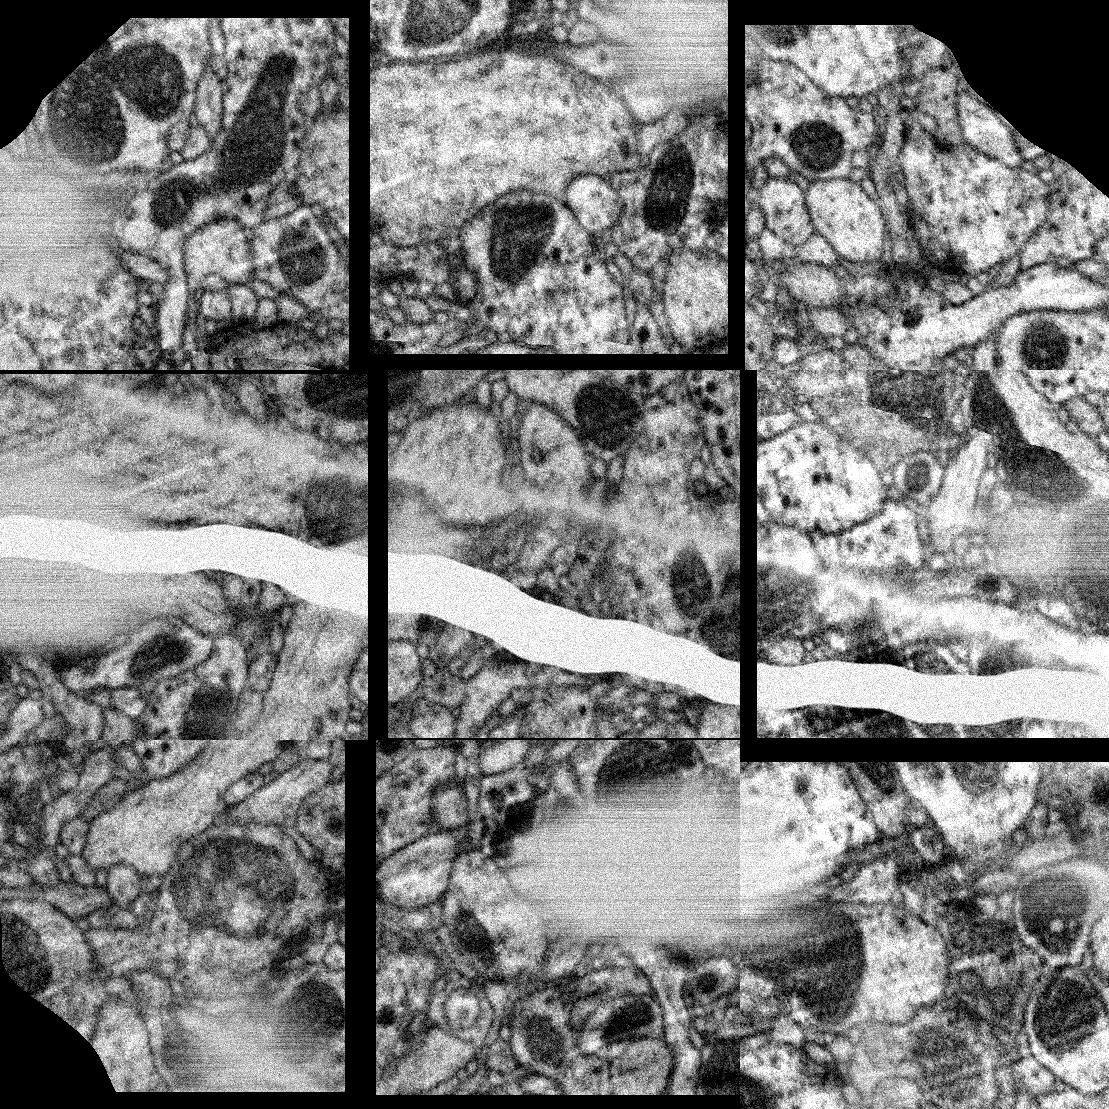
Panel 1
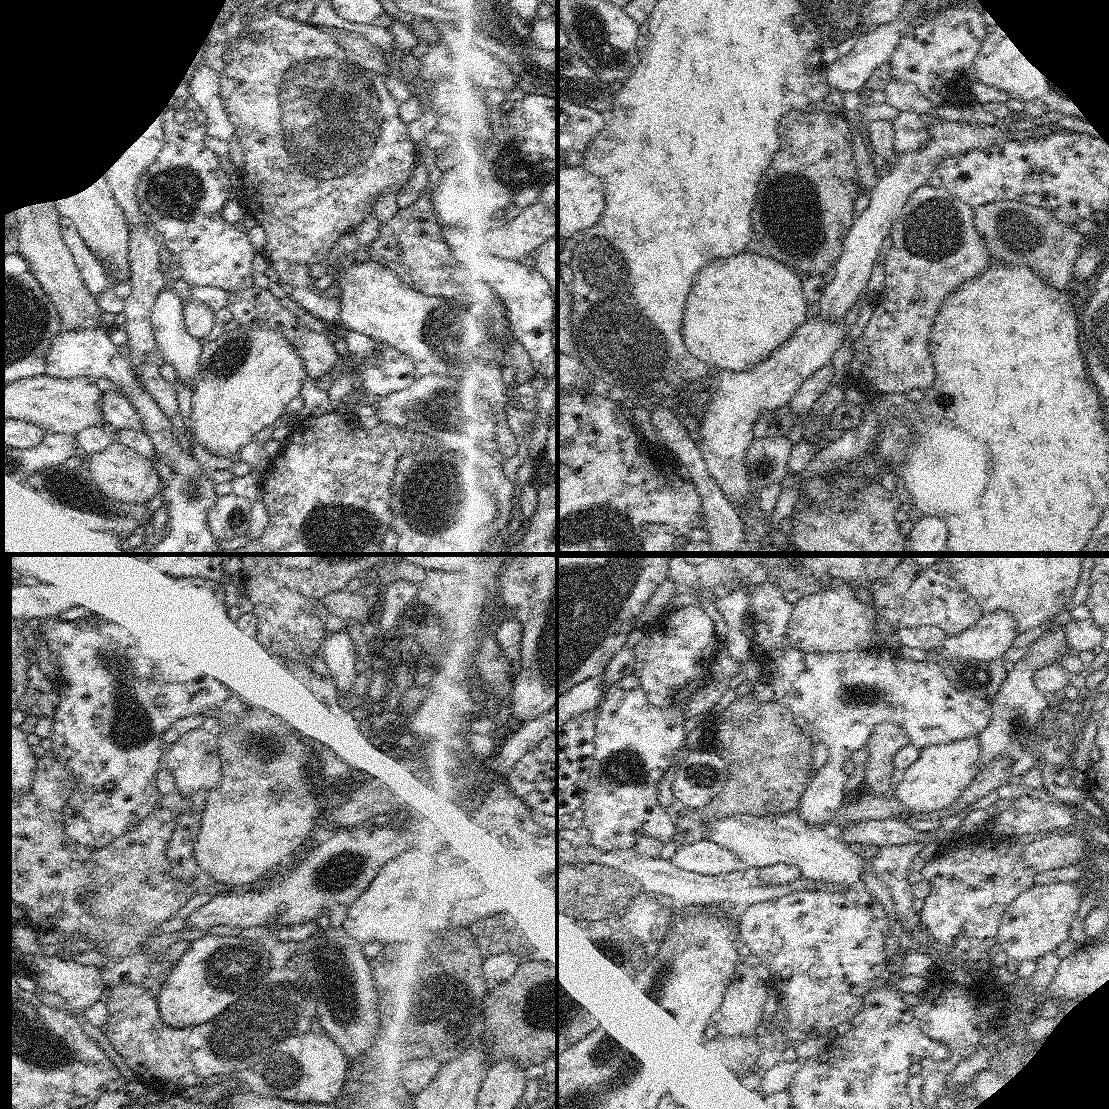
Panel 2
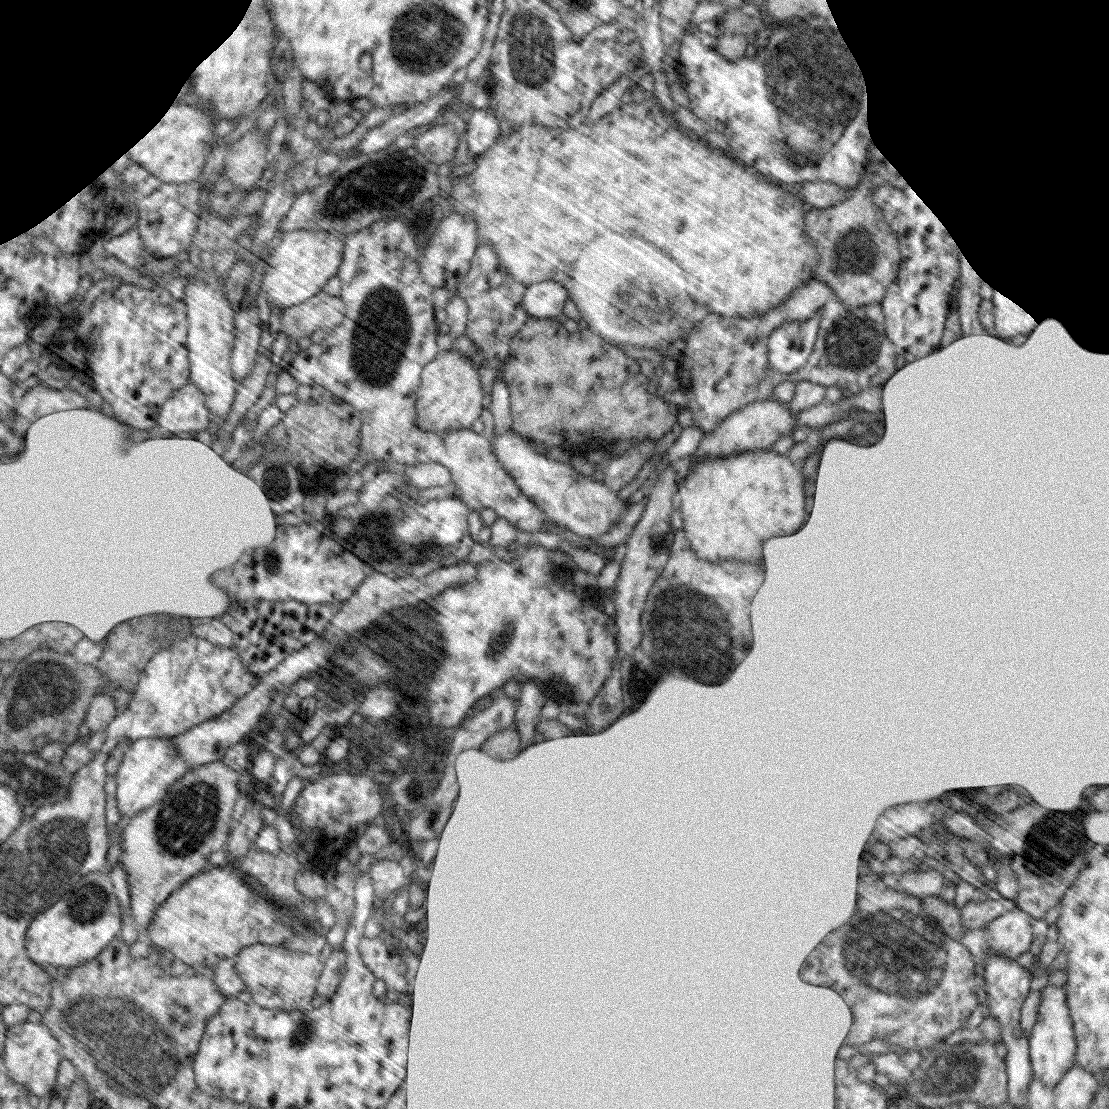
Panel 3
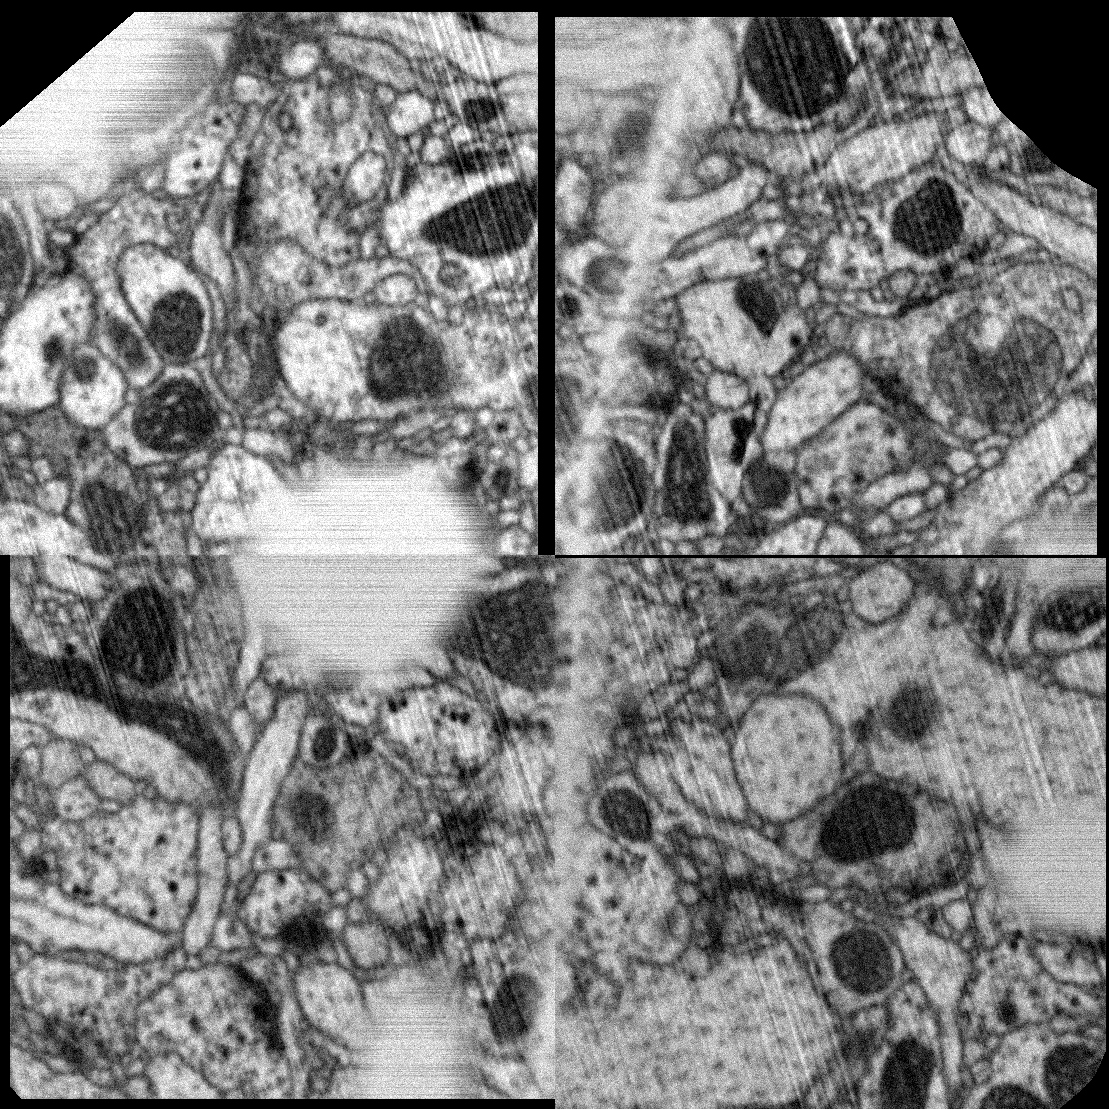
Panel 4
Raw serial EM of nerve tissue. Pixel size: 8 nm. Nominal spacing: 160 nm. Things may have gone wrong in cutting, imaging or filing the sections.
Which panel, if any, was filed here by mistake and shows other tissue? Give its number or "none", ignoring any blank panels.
none

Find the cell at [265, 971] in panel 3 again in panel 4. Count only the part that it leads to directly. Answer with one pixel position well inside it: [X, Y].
[399, 289]

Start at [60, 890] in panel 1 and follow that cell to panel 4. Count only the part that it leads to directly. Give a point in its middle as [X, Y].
[1089, 367]

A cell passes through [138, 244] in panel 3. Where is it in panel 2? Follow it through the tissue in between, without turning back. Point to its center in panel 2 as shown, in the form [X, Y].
[890, 865]

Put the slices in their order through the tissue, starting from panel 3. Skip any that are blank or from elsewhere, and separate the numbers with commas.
3, 2, 4, 1

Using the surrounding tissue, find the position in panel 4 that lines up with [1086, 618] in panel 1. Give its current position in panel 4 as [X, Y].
[168, 589]

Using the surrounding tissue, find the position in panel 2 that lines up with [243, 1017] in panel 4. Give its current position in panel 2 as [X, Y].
[971, 847]

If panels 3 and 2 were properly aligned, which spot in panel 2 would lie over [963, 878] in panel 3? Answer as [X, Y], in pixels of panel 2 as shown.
[422, 61]

